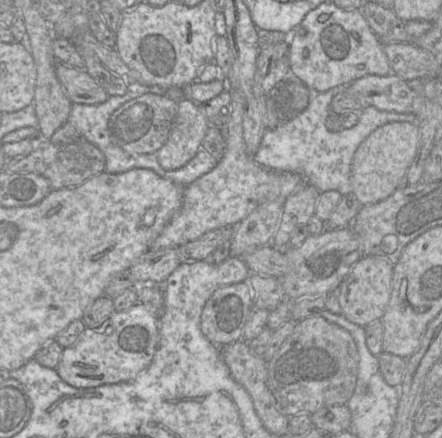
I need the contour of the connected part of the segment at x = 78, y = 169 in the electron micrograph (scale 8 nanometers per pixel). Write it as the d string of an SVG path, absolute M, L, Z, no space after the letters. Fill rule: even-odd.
M68 121L28 156L9 159L4 167L6 172L36 173L44 176L52 189L76 187L91 177L105 171L104 153L86 138Z

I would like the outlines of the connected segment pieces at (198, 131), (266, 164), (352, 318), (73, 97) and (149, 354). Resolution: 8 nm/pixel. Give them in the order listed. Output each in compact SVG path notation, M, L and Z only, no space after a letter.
M179 99L176 117L166 143L156 152L167 171L185 166L201 149L209 123L200 104Z
M338 86L323 93L311 91L311 99L305 110L292 118L283 120L275 128L266 129L261 144L252 157L254 162L264 168L272 170L295 172L301 175L307 182L314 185L320 193L336 190L342 196L351 194L351 164L358 146L380 126L390 122L408 122L416 124L417 118L414 113L397 113L380 110L373 106L367 106L361 111L352 111L359 113L359 120L356 125L351 128L343 129L340 132L332 132L328 130L325 125L326 118L332 113L330 103L336 95L345 92L345 88L346 86Z
M362 256L336 290L342 315L352 323L365 327L383 316L392 292L393 264L379 256Z
M57 61L55 72L65 94L72 103L97 105L109 98L105 90L85 69L76 69Z
M137 303L113 315L97 328L84 330L78 341L64 348L56 372L68 385L78 389L94 389L130 381L152 362L159 342L159 321L147 306Z

